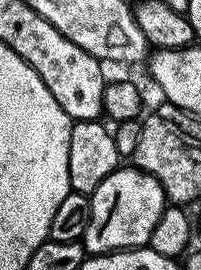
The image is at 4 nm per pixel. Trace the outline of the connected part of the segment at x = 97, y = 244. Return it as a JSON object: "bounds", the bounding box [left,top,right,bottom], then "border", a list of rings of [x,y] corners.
{"bounds":[84,166,166,253],"border":[[[121,166],[102,181],[91,194],[90,222],[84,231],[85,253],[123,252],[125,248],[145,247],[166,207],[162,186],[150,174],[135,166]]]}

